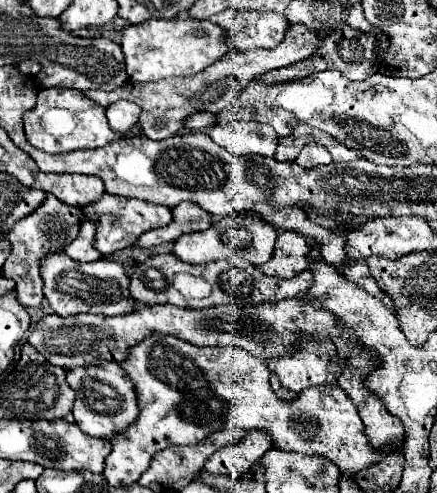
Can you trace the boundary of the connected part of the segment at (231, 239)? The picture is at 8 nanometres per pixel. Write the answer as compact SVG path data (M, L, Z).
M232 215L220 219L216 225L202 233L186 233L174 243L174 253L182 257L186 263L210 263L218 259L226 259L232 255L238 255L254 265L262 265L272 257L274 251L274 241L278 233L270 223L262 223L262 219L254 215Z

